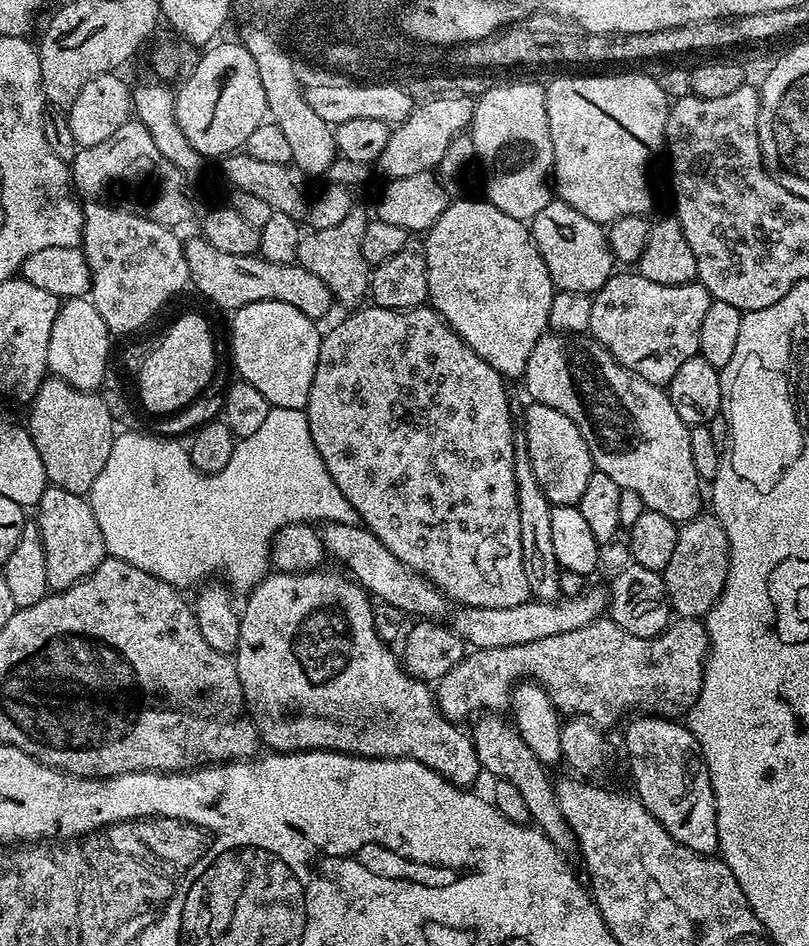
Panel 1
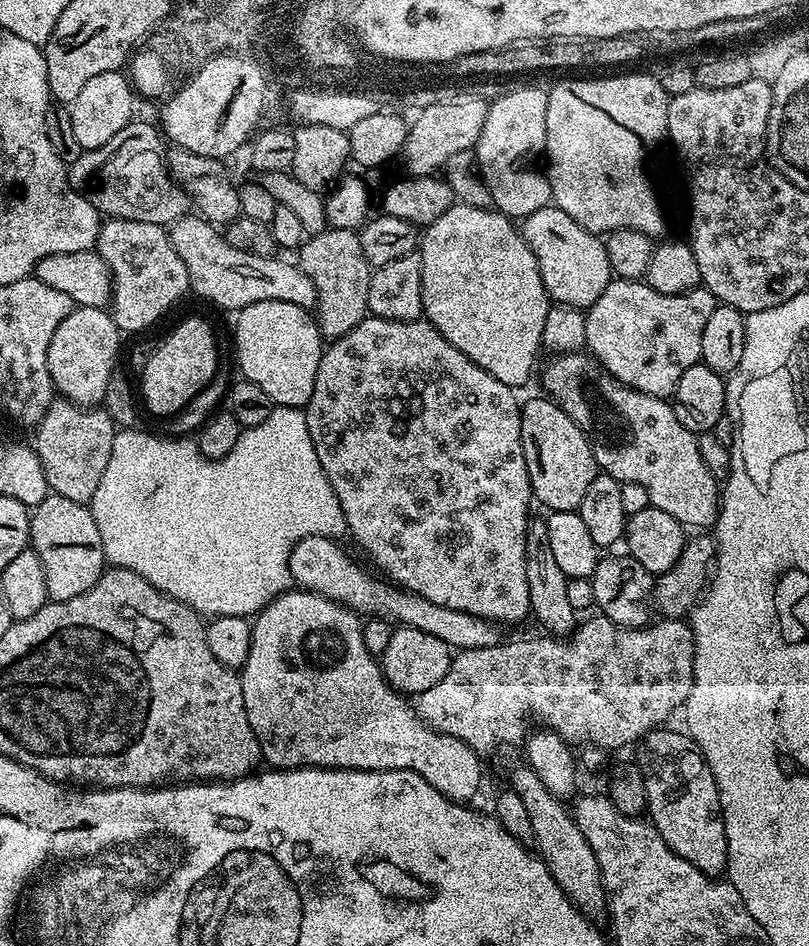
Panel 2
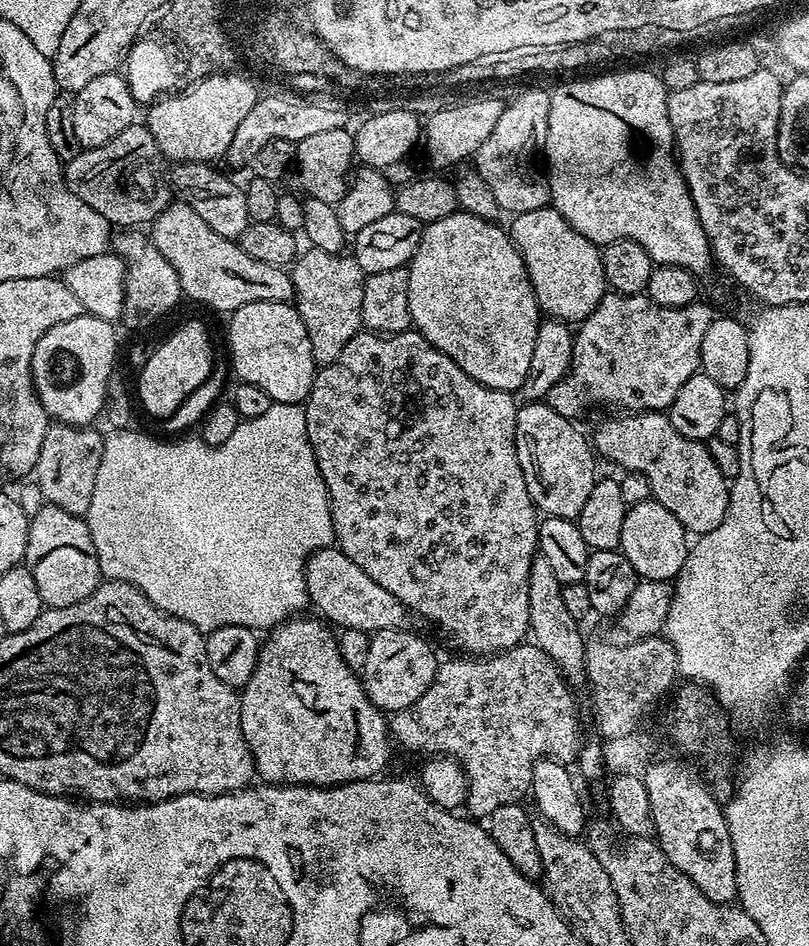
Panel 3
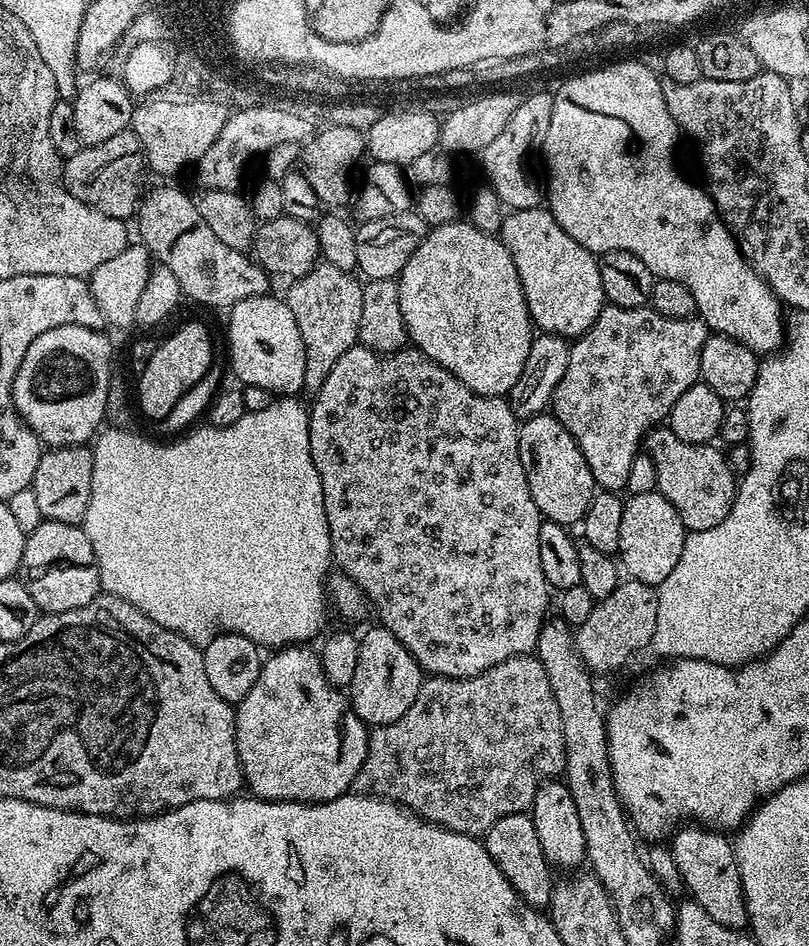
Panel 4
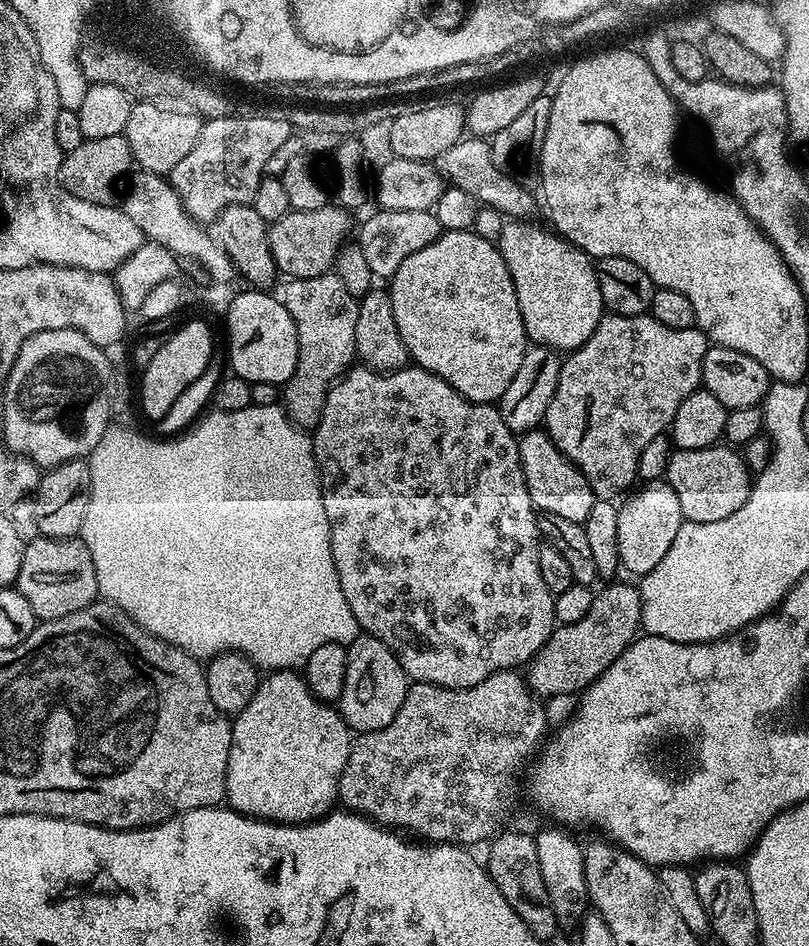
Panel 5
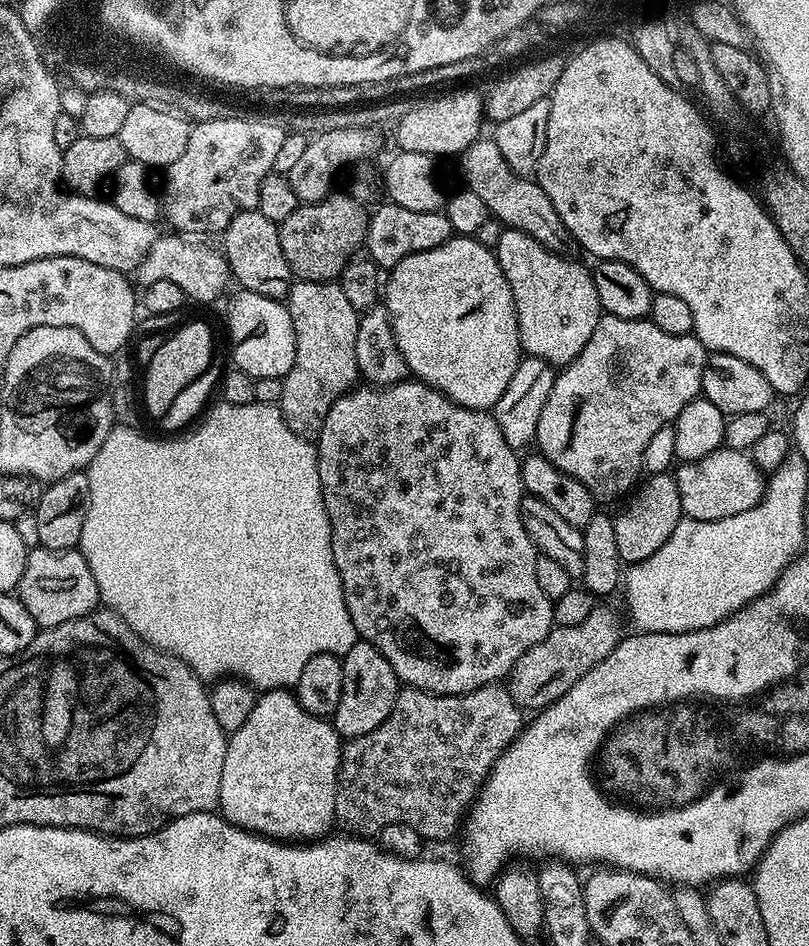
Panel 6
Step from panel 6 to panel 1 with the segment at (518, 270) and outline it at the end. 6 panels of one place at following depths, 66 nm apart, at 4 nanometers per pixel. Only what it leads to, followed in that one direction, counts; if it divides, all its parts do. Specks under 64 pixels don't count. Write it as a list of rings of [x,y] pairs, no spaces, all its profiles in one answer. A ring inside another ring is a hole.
[[[553,198],[530,222],[532,241],[538,246],[550,270],[553,285],[561,292],[595,294],[614,274],[614,257],[608,245],[607,231],[586,214],[578,214],[565,200]]]

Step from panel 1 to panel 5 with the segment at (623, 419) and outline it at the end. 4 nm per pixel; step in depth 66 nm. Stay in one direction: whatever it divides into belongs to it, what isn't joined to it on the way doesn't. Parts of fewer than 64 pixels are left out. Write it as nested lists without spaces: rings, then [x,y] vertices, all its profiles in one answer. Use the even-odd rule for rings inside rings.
[[[713,446],[711,448],[699,448],[698,450],[686,450],[676,448],[668,457],[668,470],[666,481],[678,494],[681,514],[684,520],[690,522],[722,522],[722,518],[730,518],[734,510],[742,507],[742,502],[750,498],[752,489],[753,473],[748,471],[743,455],[732,446]]]

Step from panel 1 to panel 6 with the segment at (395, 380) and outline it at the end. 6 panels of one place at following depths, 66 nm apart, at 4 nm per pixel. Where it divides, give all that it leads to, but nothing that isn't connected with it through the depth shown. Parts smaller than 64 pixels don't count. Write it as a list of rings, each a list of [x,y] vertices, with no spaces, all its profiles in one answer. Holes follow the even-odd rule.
[[[405,378],[395,386],[360,387],[353,387],[352,391],[347,392],[345,396],[341,396],[336,404],[330,408],[330,414],[326,414],[326,422],[322,426],[318,443],[316,444],[316,461],[318,462],[320,485],[322,486],[324,505],[328,511],[330,526],[332,527],[332,553],[334,554],[334,562],[338,566],[338,574],[342,582],[346,606],[350,610],[350,618],[356,627],[357,637],[370,642],[384,655],[386,662],[390,662],[396,679],[401,685],[410,688],[420,688],[423,692],[431,692],[434,696],[461,696],[463,692],[473,692],[479,688],[486,687],[487,684],[503,681],[508,673],[511,672],[514,662],[522,654],[526,654],[526,650],[530,650],[530,646],[542,642],[542,638],[546,638],[546,634],[554,627],[552,618],[553,601],[549,600],[546,594],[542,594],[542,586],[538,586],[538,574],[534,574],[538,553],[536,545],[532,543],[528,527],[524,524],[524,516],[522,515],[522,501],[526,495],[526,489],[523,480],[520,479],[521,457],[518,455],[517,449],[510,447],[506,442],[506,438],[502,438],[502,430],[498,430],[495,415],[479,408],[462,408],[459,404],[453,404],[441,392],[436,391],[435,388],[429,388],[428,385],[420,383],[415,378]]]

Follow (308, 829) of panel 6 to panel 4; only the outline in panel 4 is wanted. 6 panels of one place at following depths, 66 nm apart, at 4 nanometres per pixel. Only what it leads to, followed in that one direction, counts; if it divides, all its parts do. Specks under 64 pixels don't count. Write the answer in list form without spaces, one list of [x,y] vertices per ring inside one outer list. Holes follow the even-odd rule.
[[[289,646],[269,656],[261,663],[258,682],[250,686],[250,694],[235,705],[236,745],[247,791],[257,800],[301,802],[345,795],[355,785],[358,770],[368,757],[369,725],[358,719],[349,697],[327,680],[319,655],[308,646]]]

